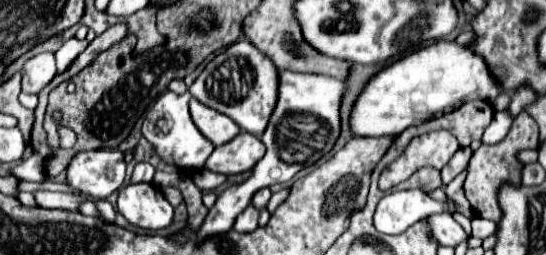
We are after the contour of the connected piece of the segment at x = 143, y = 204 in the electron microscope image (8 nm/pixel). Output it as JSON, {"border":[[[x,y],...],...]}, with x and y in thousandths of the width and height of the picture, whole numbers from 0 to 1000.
{"border":[[[255,714],[255,722],[236,722],[225,729],[218,745],[218,776],[214,776],[214,824],[247,886],[266,894],[266,902],[295,902],[302,886],[310,886],[317,871],[317,808],[302,784],[299,753],[269,714]]]}

